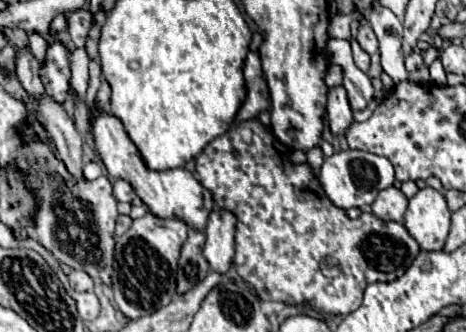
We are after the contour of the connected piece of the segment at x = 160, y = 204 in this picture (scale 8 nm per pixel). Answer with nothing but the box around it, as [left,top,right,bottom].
[92,113,214,231]

